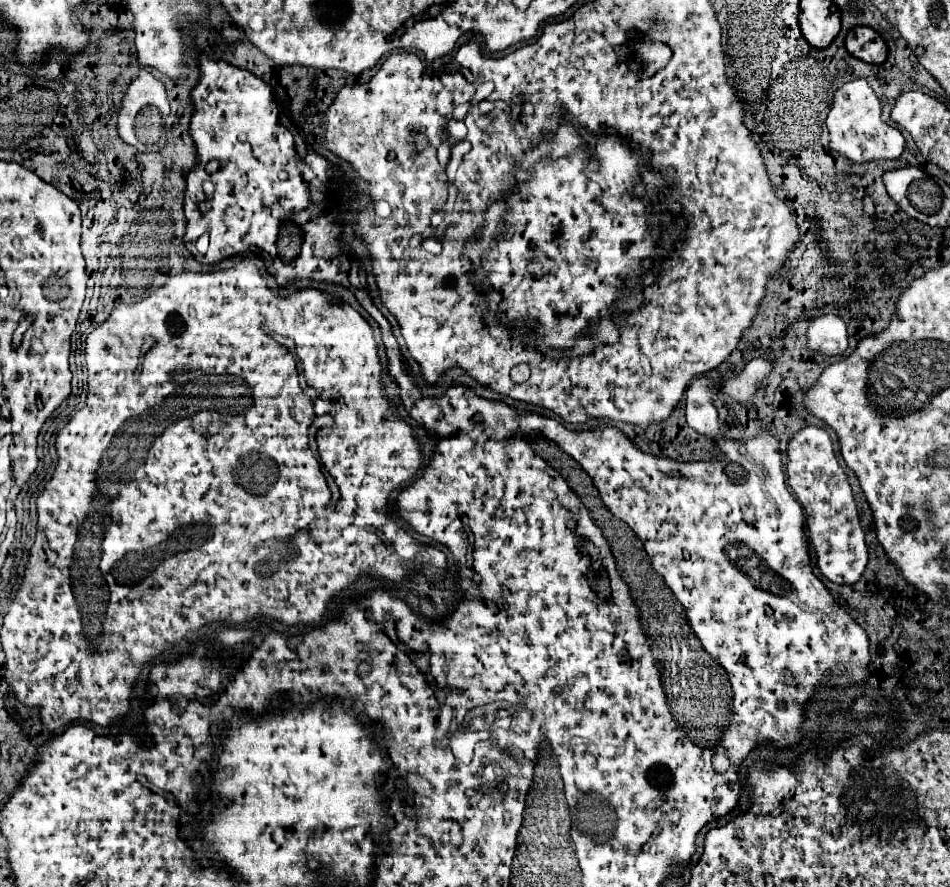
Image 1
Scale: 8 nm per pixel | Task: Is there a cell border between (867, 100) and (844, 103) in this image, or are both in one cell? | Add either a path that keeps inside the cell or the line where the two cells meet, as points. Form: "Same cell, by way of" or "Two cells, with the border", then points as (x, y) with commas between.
Same cell, by way of (866, 102)

